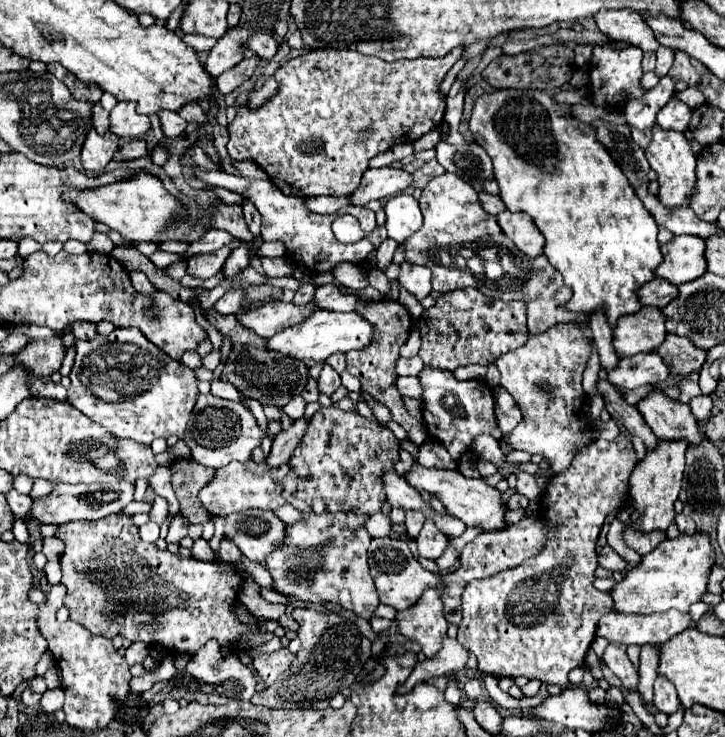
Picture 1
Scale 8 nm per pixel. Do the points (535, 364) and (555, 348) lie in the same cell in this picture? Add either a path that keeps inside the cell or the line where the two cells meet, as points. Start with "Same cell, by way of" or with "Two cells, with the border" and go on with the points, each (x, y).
Same cell, by way of (544, 352)

